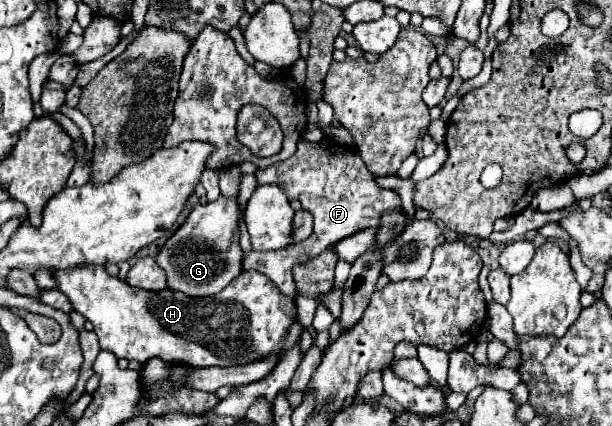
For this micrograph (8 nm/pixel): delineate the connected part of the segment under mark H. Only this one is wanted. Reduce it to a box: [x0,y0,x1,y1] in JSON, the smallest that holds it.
[52,265,296,367]

